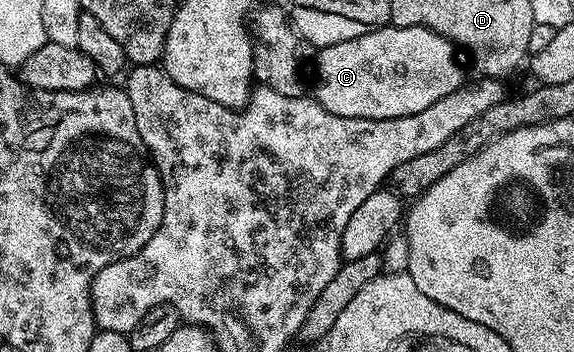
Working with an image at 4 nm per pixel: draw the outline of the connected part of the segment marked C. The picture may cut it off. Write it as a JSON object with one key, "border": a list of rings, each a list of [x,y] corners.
{"border":[[[424,26],[377,28],[375,32],[360,34],[360,38],[348,38],[348,42],[317,49],[318,61],[312,64],[312,96],[324,110],[344,118],[387,120],[420,114],[432,102],[440,102],[440,98],[448,98],[448,94],[462,87],[464,77],[457,54],[455,45]]]}

